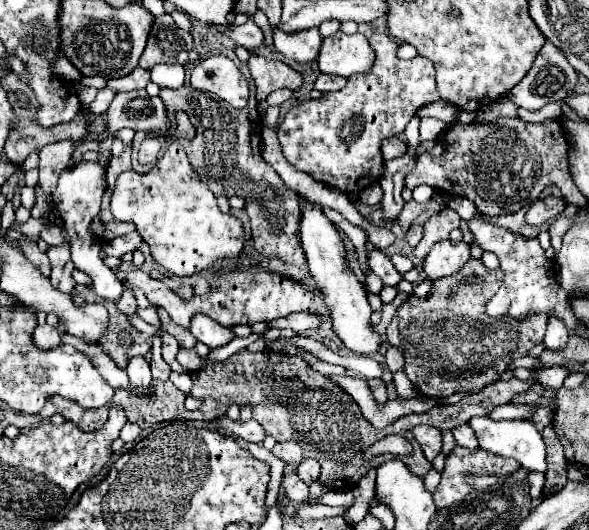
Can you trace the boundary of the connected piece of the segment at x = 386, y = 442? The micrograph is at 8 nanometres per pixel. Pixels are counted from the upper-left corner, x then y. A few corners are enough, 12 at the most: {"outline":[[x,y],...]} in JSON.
{"outline":[[386,435],[364,451],[370,461],[376,455],[410,455],[412,445],[406,437]]}

